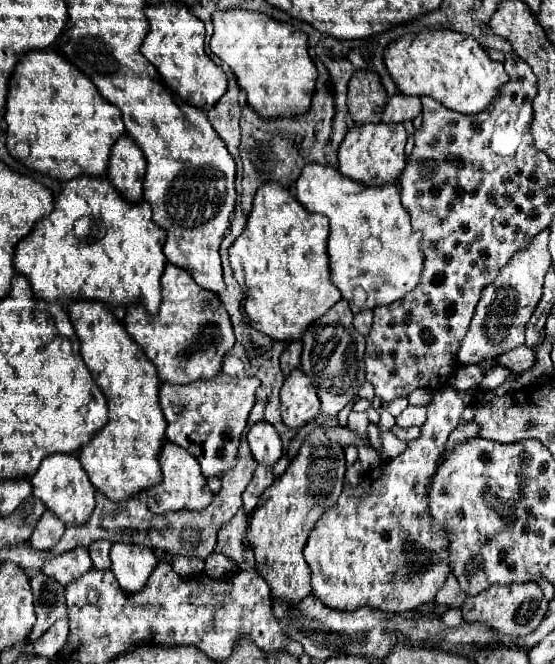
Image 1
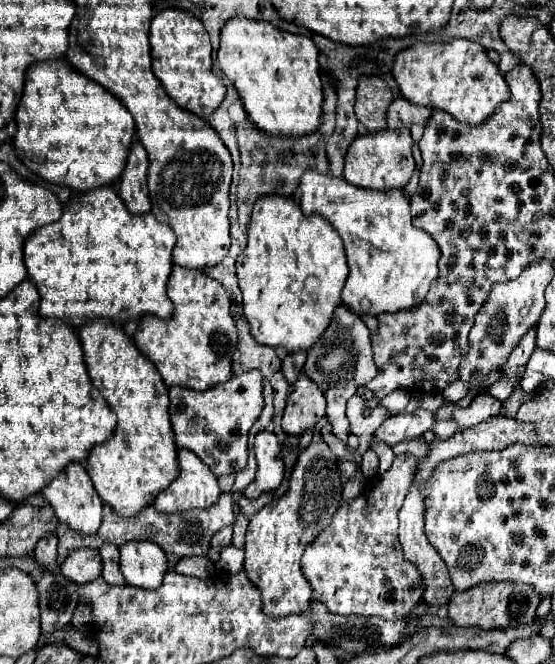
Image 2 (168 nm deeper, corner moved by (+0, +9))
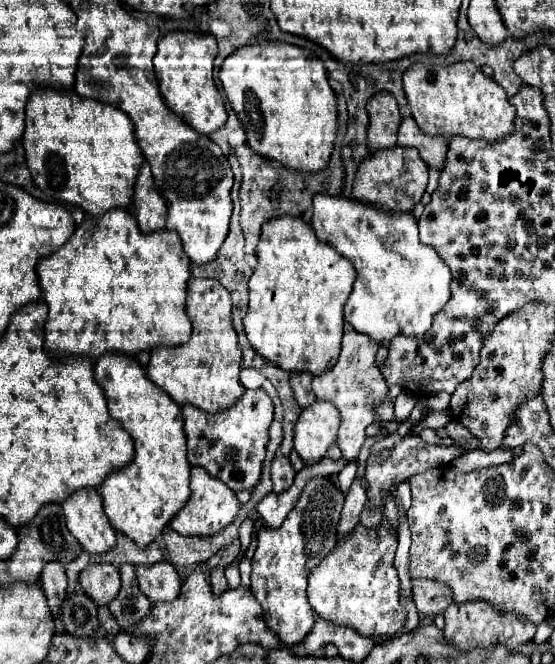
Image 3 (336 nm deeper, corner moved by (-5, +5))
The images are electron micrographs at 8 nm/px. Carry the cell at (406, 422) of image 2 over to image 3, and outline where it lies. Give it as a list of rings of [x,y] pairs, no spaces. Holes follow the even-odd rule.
[[[408,433],[404,435],[392,449],[388,449],[388,455],[386,457],[380,457],[378,453],[370,455],[370,459],[366,461],[366,481],[370,485],[368,489],[368,501],[366,505],[370,507],[378,507],[382,505],[382,491],[390,491],[390,485],[392,483],[402,483],[406,481],[408,477],[412,475],[418,475],[418,473],[424,473],[432,467],[444,467],[448,465],[452,459],[454,459],[454,453],[458,453],[462,447],[456,443],[456,449],[454,447],[436,447],[436,445],[430,445],[426,443],[420,435],[416,433]]]

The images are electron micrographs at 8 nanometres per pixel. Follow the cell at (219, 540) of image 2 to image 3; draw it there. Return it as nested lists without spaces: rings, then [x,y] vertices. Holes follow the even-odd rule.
[[[232,541],[230,545],[222,547],[214,557],[208,559],[208,567],[210,567],[210,569],[214,569],[214,567],[218,567],[218,565],[226,567],[226,565],[230,565],[230,563],[236,559],[238,553],[240,553],[240,541]]]

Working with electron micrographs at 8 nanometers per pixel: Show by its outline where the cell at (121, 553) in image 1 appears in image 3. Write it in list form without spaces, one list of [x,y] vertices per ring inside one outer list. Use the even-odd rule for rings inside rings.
[[[168,561],[156,565],[136,565],[136,579],[140,591],[152,601],[172,601],[180,593],[180,577]]]

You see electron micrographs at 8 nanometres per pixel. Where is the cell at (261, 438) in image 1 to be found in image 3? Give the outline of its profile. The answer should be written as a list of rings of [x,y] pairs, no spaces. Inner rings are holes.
[[[282,453],[274,457],[272,467],[270,467],[270,479],[272,479],[272,491],[274,493],[282,493],[286,491],[292,483],[294,483],[294,475],[296,471],[290,465],[290,459],[284,457]]]

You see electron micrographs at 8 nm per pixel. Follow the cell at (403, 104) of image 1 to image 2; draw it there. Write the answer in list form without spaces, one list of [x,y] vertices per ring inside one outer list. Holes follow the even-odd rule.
[[[397,99],[391,103],[389,113],[387,113],[387,123],[389,129],[397,129],[401,125],[427,125],[427,121],[431,119],[431,109],[423,109],[423,107],[415,107],[411,103],[407,103],[405,99]]]

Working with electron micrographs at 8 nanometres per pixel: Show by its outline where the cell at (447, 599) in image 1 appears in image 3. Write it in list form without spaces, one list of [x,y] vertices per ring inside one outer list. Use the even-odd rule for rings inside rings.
[[[412,579],[412,593],[416,609],[422,615],[444,613],[452,603],[452,589],[434,579]]]

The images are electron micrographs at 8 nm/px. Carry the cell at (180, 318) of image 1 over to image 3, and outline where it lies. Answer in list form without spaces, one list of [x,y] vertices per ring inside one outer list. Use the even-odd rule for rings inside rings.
[[[190,277],[186,291],[186,313],[192,321],[192,335],[186,343],[176,347],[154,347],[146,367],[148,377],[178,405],[190,403],[202,411],[216,413],[228,405],[234,405],[234,401],[246,391],[238,379],[242,353],[238,347],[238,335],[232,327],[230,309],[230,293],[224,285],[220,285],[220,281]]]

